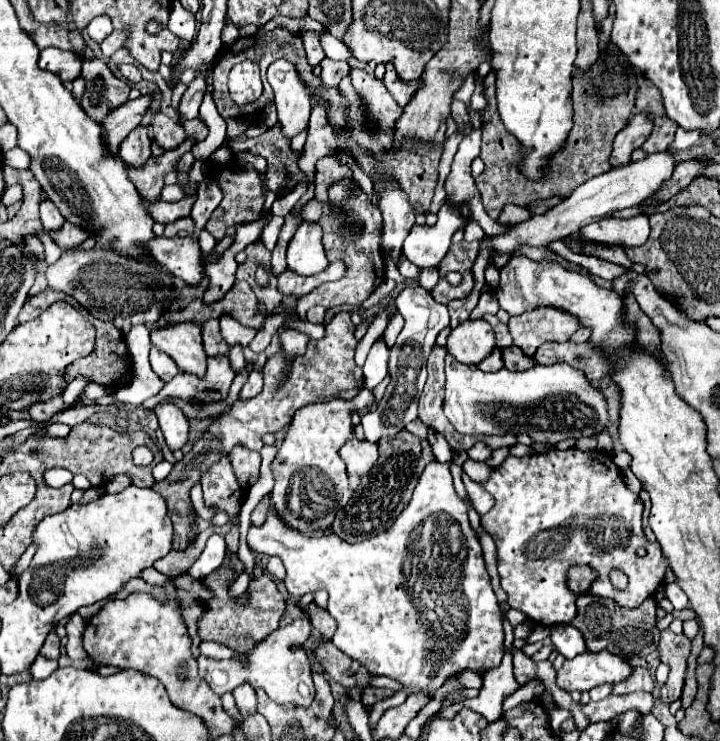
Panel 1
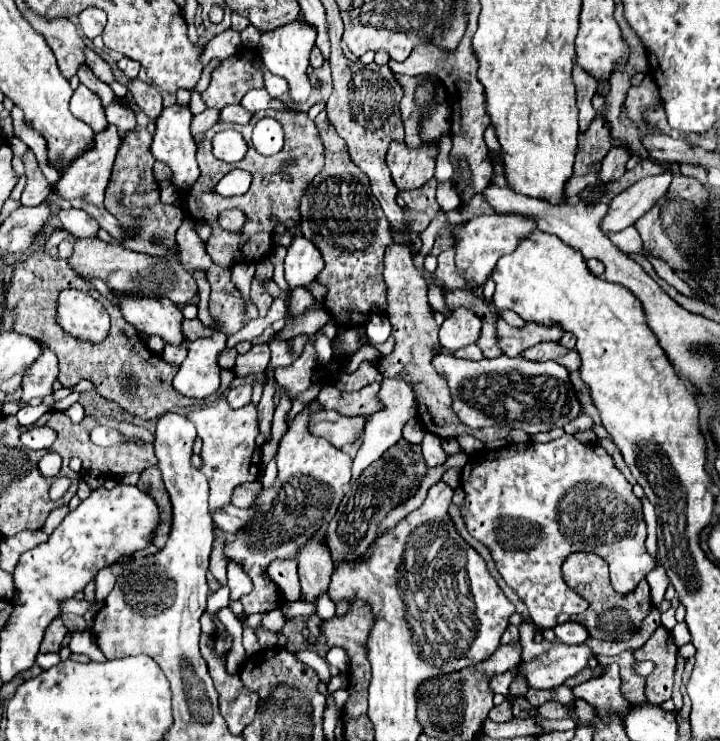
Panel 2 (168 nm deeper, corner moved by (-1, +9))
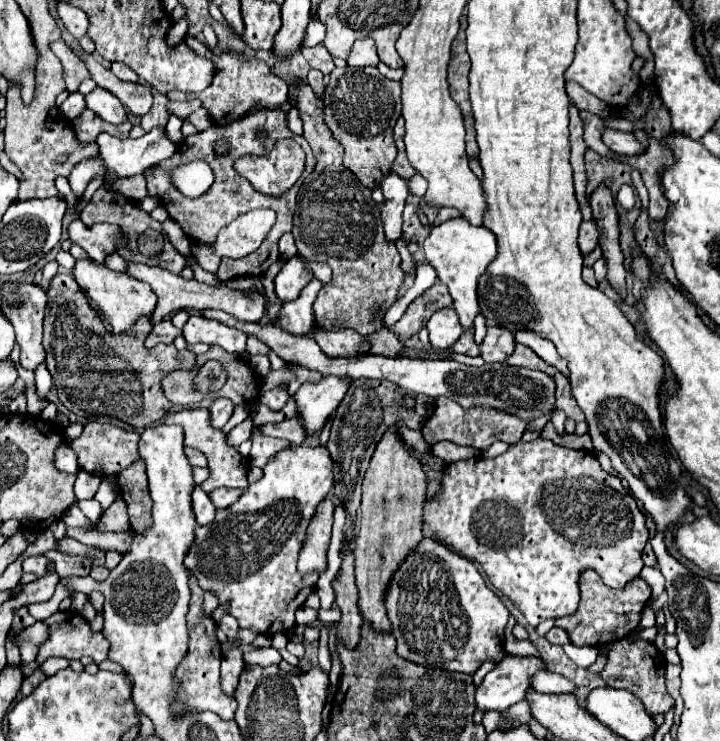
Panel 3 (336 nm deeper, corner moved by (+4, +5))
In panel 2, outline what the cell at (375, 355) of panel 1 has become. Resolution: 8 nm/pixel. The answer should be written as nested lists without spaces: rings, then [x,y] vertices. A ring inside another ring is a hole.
[[[372,314],[368,318],[368,324],[366,324],[366,334],[368,334],[368,340],[372,340],[372,344],[382,344],[390,338],[390,322],[386,320],[384,314]]]

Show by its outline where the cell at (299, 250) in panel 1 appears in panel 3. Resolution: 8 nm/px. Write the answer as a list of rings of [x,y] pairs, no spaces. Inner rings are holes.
[[[295,256],[291,258],[275,278],[275,294],[283,302],[295,300],[305,284],[313,278],[313,272]]]

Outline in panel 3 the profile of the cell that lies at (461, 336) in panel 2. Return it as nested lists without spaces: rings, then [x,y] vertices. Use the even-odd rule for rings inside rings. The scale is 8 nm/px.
[[[453,308],[437,310],[429,318],[429,322],[425,326],[429,330],[429,342],[437,350],[447,350],[463,334],[463,328],[461,328],[459,318],[457,318],[457,314],[455,314]]]

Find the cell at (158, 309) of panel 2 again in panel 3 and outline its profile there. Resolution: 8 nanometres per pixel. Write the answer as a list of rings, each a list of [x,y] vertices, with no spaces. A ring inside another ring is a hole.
[[[77,260],[73,268],[73,278],[77,280],[79,288],[83,288],[85,296],[89,298],[89,304],[95,310],[101,310],[103,324],[109,332],[123,332],[135,324],[139,316],[151,316],[157,304],[157,296],[151,292],[149,284],[143,284],[127,274],[113,272],[103,264],[97,264],[93,260]]]

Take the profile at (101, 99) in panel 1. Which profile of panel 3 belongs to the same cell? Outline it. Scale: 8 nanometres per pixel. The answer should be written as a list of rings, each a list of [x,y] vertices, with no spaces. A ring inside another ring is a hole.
[[[55,40],[51,42],[51,50],[55,52],[55,56],[59,56],[61,64],[63,64],[63,80],[69,92],[75,92],[79,88],[79,84],[89,78],[87,68],[83,66],[83,62],[73,54],[71,48],[67,48],[67,44],[63,40]]]

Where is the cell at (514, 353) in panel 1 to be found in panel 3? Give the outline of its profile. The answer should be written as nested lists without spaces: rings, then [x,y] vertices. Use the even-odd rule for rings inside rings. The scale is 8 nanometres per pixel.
[[[473,328],[463,332],[459,336],[459,340],[449,348],[449,352],[457,352],[457,354],[467,354],[467,356],[479,356],[479,346],[473,340]]]

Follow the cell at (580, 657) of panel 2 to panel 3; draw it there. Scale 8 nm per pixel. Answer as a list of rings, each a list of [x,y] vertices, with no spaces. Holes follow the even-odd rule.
[[[507,656],[499,666],[495,666],[481,686],[475,690],[475,706],[481,712],[503,712],[509,706],[523,700],[529,690],[529,676],[545,666],[539,658]]]

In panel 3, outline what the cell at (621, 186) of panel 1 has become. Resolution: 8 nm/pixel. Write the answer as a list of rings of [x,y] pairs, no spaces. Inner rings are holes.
[[[453,218],[431,228],[429,236],[423,242],[423,252],[427,262],[437,270],[437,278],[449,288],[453,298],[453,308],[461,320],[463,330],[473,328],[473,320],[479,314],[477,304],[477,280],[497,256],[495,236],[487,228],[475,228],[467,220]]]

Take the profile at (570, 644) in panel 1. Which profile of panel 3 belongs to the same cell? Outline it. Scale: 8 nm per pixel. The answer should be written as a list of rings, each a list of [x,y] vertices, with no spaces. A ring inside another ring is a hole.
[[[553,626],[553,628],[545,634],[545,638],[547,638],[551,644],[559,644],[559,646],[569,644],[569,636],[567,636],[567,632],[563,632],[563,630],[557,628],[557,626]]]

